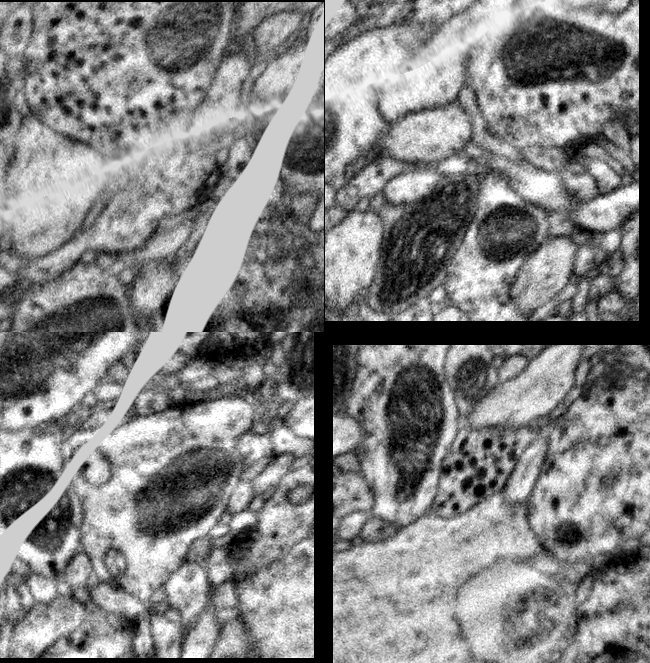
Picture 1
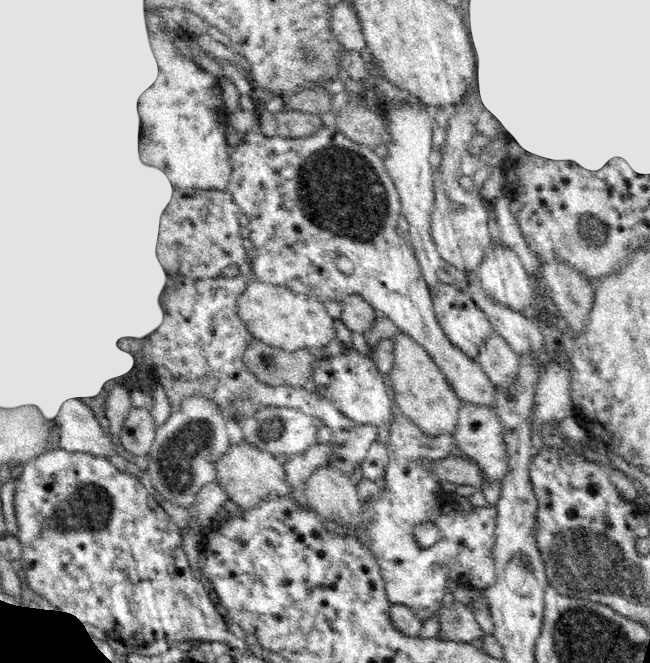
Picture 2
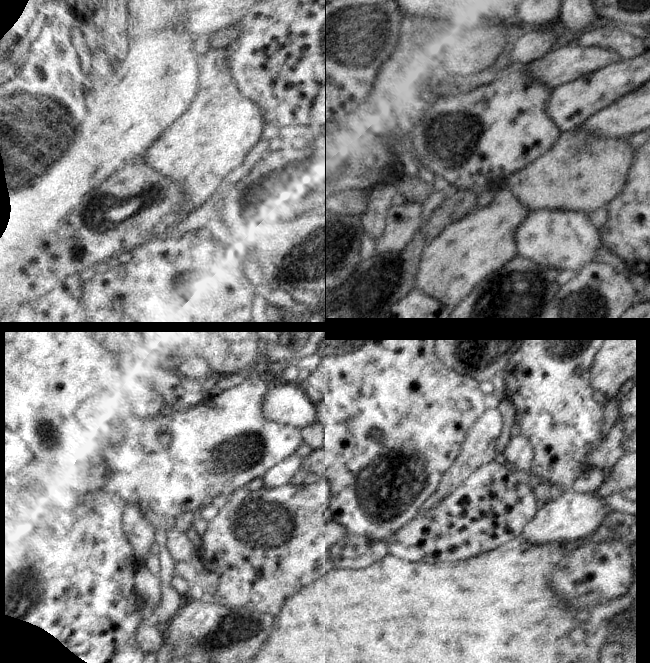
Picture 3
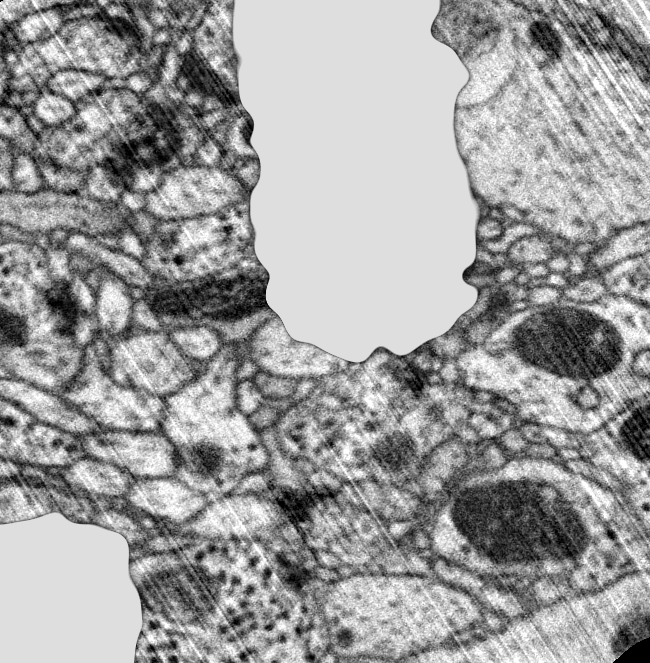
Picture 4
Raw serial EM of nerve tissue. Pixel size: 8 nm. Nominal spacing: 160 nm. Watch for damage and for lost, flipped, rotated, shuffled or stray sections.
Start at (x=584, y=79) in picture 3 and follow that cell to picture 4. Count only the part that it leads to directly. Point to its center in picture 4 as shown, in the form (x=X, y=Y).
(x=145, y=456)

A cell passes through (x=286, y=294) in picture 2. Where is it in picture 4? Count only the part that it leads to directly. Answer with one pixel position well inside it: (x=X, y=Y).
(x=298, y=347)

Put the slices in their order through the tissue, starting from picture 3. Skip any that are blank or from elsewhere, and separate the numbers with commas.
3, 1, 4, 2

